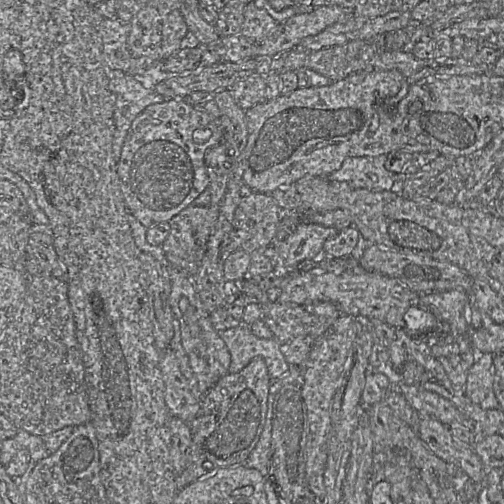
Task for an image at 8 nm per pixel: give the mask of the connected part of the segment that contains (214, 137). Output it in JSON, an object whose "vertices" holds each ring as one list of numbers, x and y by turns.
{"vertices":[[168,101,148,108,131,130,120,169,122,188,134,219,146,228,170,224,184,210,195,205,208,189,207,153,221,141,221,134,222,128,217,120,196,110,188,101]]}

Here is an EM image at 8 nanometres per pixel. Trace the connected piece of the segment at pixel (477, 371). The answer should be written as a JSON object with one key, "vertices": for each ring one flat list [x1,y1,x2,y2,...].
{"vertices":[[475,354,469,378,463,390,470,403,481,405,483,399,494,390,495,365,491,354]]}

